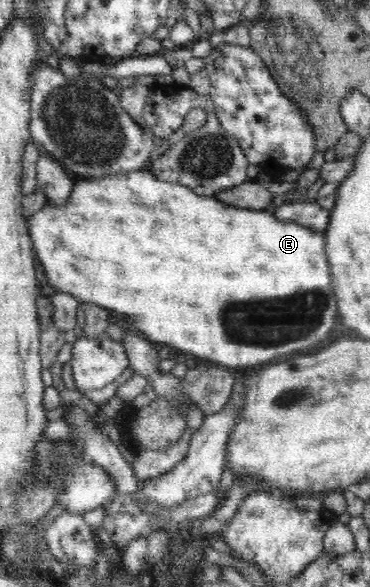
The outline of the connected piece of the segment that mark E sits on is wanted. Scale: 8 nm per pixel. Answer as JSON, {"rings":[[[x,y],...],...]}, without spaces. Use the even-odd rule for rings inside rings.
{"rings":[[[144,169],[142,171],[128,171],[126,175],[106,175],[102,179],[74,179],[74,185],[72,192],[70,192],[70,197],[68,201],[62,205],[62,207],[57,207],[57,205],[51,205],[51,203],[46,203],[40,211],[36,211],[32,217],[26,219],[29,236],[31,237],[33,243],[33,252],[35,257],[42,263],[44,267],[44,274],[50,282],[50,285],[56,291],[66,292],[72,294],[74,297],[77,297],[82,302],[88,302],[91,304],[96,304],[102,307],[105,307],[111,311],[117,311],[118,313],[124,313],[131,316],[130,325],[131,327],[143,335],[147,340],[150,340],[157,346],[159,345],[171,345],[179,353],[191,353],[192,355],[208,359],[214,363],[219,363],[224,365],[226,368],[243,368],[243,367],[252,367],[253,365],[258,365],[261,363],[275,363],[276,361],[282,361],[288,357],[294,355],[307,354],[308,352],[318,349],[320,341],[324,341],[328,337],[332,327],[334,327],[334,321],[336,319],[336,313],[338,313],[338,305],[336,305],[336,296],[332,293],[330,289],[332,285],[332,278],[330,278],[330,265],[328,263],[326,254],[325,254],[325,235],[323,232],[314,231],[308,227],[304,227],[302,224],[282,221],[280,219],[274,218],[274,215],[270,215],[264,210],[248,210],[245,208],[236,208],[233,206],[228,206],[227,204],[221,203],[219,200],[216,200],[214,197],[206,197],[202,195],[194,194],[189,187],[180,185],[178,183],[167,183],[166,181],[159,181],[149,169]]]}

